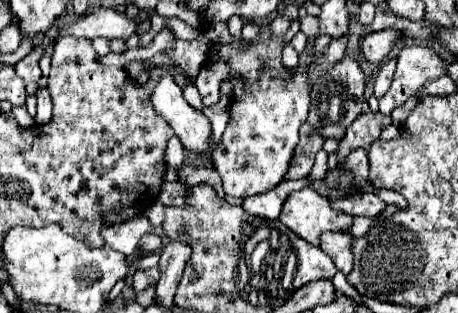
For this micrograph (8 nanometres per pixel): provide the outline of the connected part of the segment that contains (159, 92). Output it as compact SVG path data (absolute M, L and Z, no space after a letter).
M165 74L155 86L151 100L155 112L165 118L187 152L205 154L209 150L211 122L203 112L191 108L185 102L181 88L175 84L175 80L171 80L169 74Z

